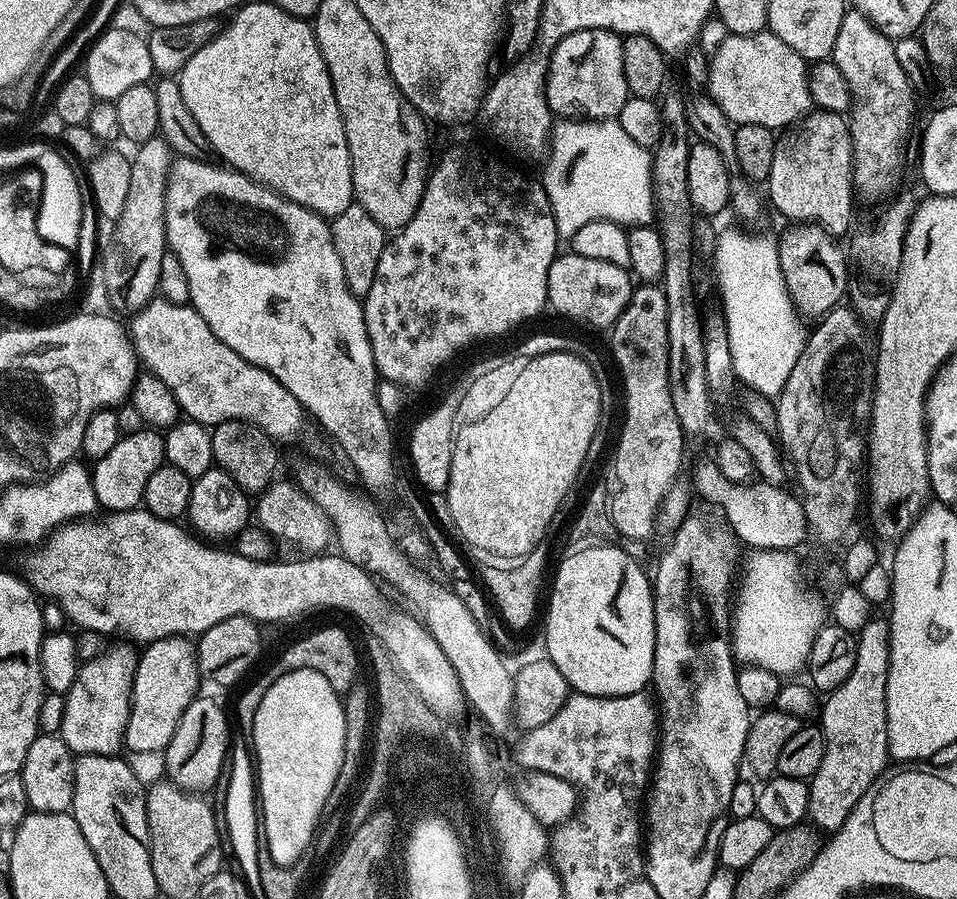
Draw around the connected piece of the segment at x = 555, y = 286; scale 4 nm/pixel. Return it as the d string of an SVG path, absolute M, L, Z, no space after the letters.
M571 250L566 254L557 255L556 261L550 266L548 275L548 304L556 312L561 312L564 316L569 316L572 320L581 320L593 329L600 324L608 323L618 319L622 310L630 302L634 281L631 280L629 269L610 266L610 262L598 262L595 258L582 258L578 253Z

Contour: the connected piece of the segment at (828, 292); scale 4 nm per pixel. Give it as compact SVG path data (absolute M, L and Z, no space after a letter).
M804 222L789 228L792 229L778 240L782 278L786 278L786 290L790 290L797 313L805 321L816 322L831 308L837 307L843 301L840 299L845 299L850 264L845 249L840 249L836 245L839 243L819 225Z

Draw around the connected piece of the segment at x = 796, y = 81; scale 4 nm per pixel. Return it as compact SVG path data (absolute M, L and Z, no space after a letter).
M765 30L749 36L729 34L707 65L707 91L733 124L784 130L813 111L809 73L809 61L790 50L790 46L772 32Z

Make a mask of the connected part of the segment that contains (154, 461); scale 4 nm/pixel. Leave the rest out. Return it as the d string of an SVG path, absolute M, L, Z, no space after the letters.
M141 430L121 435L114 450L110 450L106 458L95 461L91 469L97 505L101 509L108 508L109 513L130 512L141 507L146 482L150 482L150 474L154 474L154 470L158 470L163 463L164 438L159 431Z

